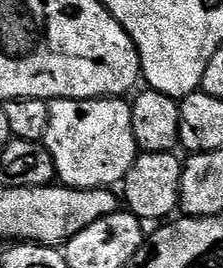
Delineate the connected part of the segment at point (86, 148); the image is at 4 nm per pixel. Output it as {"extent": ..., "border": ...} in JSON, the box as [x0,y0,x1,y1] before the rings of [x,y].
{"extent":[42,97,138,189],"border":[[[101,97],[94,101],[53,101],[49,104],[50,123],[46,127],[46,135],[42,144],[50,151],[50,155],[54,159],[54,167],[59,184],[68,185],[71,189],[107,189],[116,187],[123,182],[124,177],[130,171],[130,167],[135,163],[138,156],[136,148],[136,140],[134,139],[134,131],[132,130],[132,107],[127,100],[117,99],[114,97]]]}

